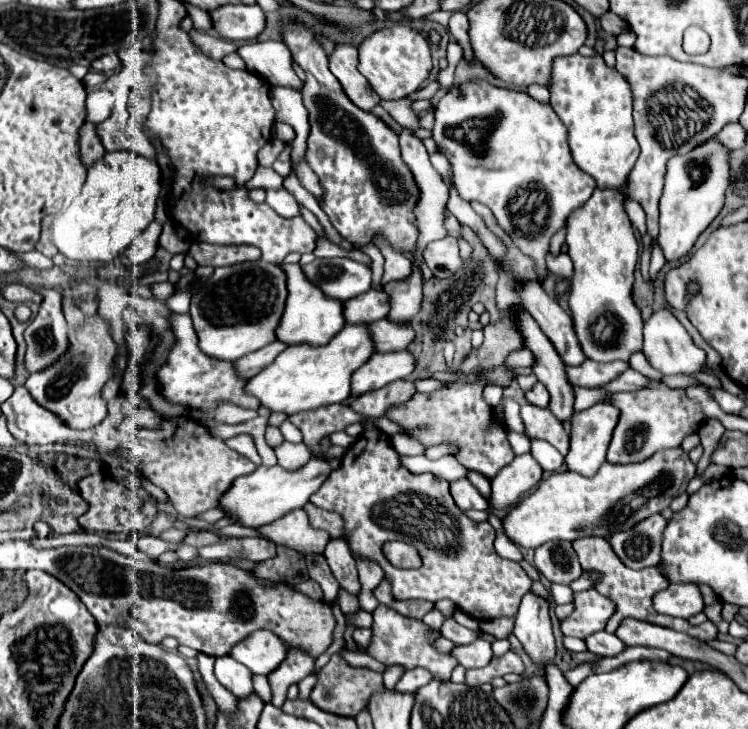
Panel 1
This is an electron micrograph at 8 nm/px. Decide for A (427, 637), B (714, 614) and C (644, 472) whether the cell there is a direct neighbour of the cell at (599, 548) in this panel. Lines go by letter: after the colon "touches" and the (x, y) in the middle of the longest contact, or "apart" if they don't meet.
A: apart
B: touches (715, 625)
C: touches (590, 535)

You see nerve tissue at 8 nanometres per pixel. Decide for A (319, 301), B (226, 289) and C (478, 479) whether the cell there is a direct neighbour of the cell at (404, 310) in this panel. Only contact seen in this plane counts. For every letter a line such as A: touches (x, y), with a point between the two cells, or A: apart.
A: apart
B: apart
C: apart

